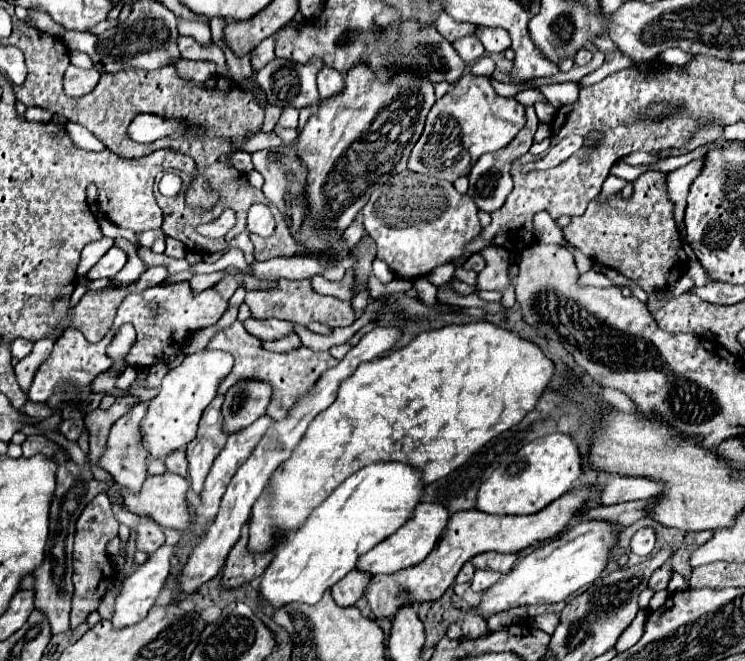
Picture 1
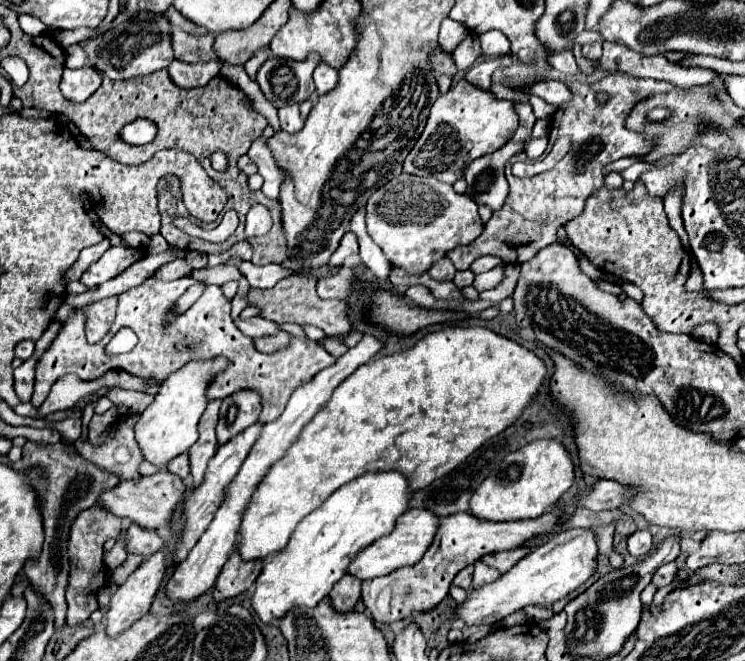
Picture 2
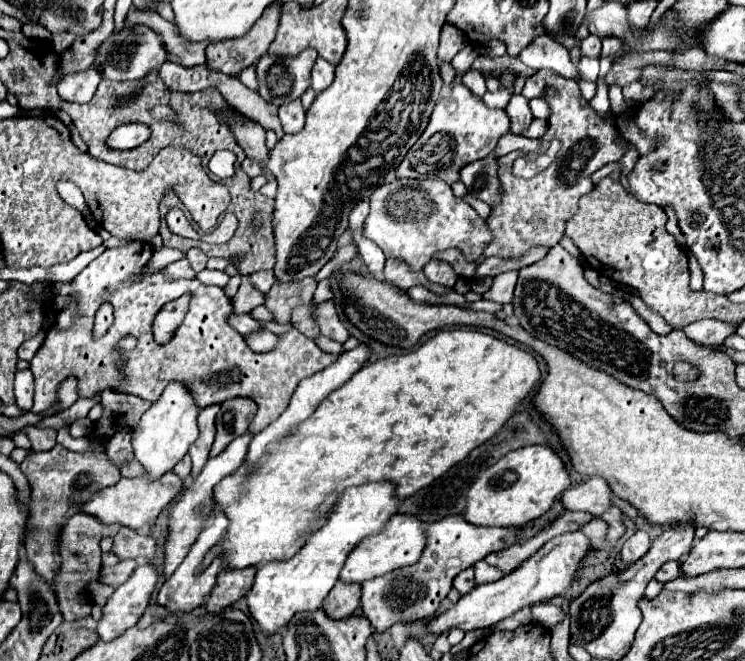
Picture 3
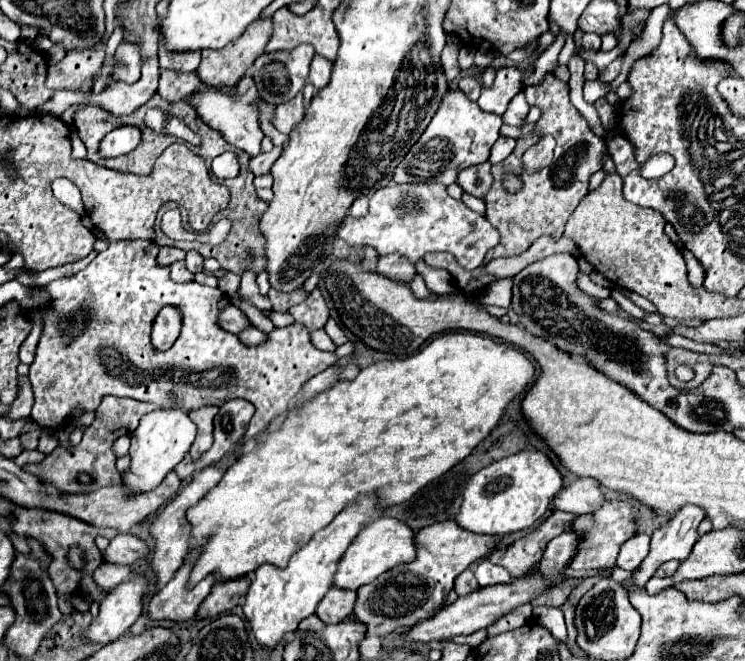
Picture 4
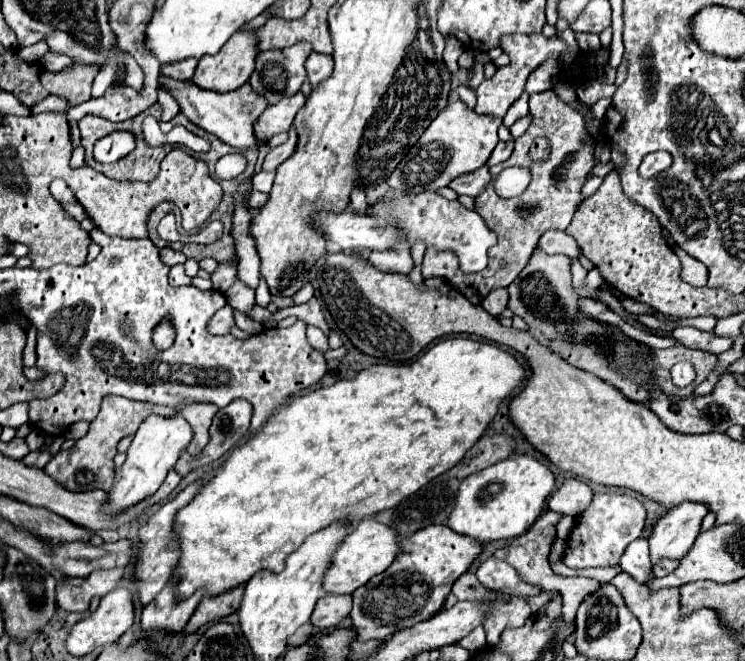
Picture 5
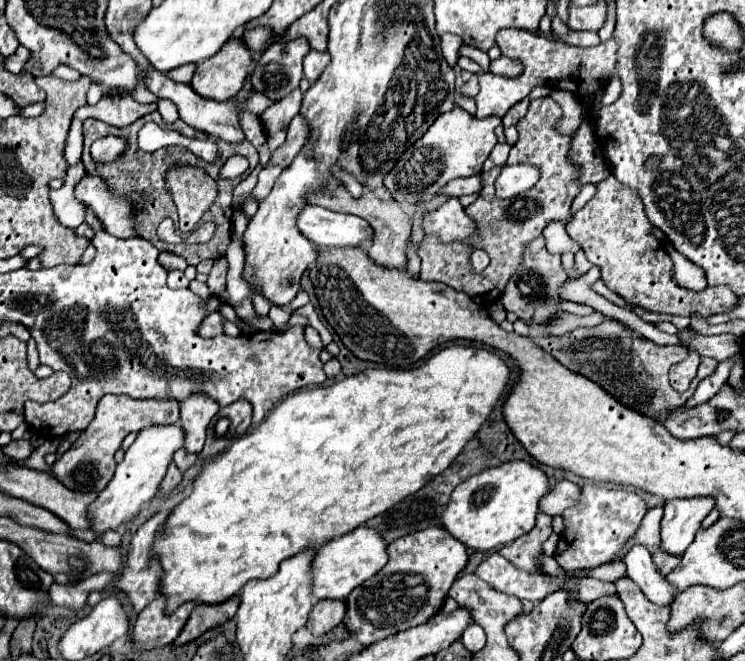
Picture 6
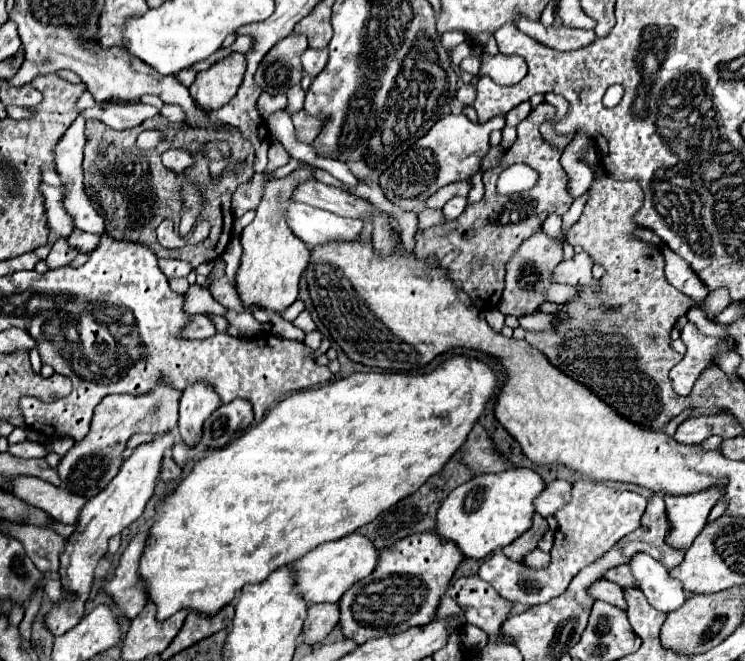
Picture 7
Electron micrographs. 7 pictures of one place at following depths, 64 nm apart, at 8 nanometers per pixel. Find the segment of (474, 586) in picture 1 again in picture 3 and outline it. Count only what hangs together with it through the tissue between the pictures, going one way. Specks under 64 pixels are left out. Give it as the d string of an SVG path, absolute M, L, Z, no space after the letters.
M484 560L476 562L473 569L474 572L476 572L476 578L474 578L476 585L486 584L486 582L494 582L494 580L500 580L500 578L504 576L496 566L486 564Z

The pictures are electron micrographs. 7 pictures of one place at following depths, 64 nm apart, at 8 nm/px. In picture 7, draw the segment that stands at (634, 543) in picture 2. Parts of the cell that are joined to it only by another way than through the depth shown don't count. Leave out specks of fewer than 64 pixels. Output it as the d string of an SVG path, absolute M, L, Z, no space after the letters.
M638 552L636 556L632 556L630 570L632 570L632 576L636 578L636 582L640 584L640 590L644 592L646 600L656 610L672 612L684 604L686 592L684 592L682 584L678 580L670 578L668 570L652 556Z

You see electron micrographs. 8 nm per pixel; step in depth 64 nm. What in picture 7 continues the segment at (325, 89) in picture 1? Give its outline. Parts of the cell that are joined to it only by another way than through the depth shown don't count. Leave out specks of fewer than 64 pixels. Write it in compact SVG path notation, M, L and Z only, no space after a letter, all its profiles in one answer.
M308 48L304 54L302 54L302 66L304 66L304 72L310 74L312 78L316 78L324 66L328 64L328 50L322 48L322 50L314 50L314 48Z

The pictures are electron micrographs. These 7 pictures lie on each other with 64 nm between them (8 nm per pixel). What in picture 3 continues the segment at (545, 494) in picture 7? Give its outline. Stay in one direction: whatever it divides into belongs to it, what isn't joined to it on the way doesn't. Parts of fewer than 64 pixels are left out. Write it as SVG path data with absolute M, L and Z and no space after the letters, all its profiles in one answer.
M594 476L580 486L568 488L562 494L562 504L566 510L582 510L600 516L612 506L612 490L604 478Z

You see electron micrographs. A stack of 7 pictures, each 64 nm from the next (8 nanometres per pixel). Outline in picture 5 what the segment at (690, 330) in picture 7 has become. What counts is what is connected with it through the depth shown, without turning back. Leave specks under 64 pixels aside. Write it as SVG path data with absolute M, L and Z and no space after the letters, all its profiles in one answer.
M676 364L670 372L672 372L672 380L676 386L688 386L694 380L692 364Z

